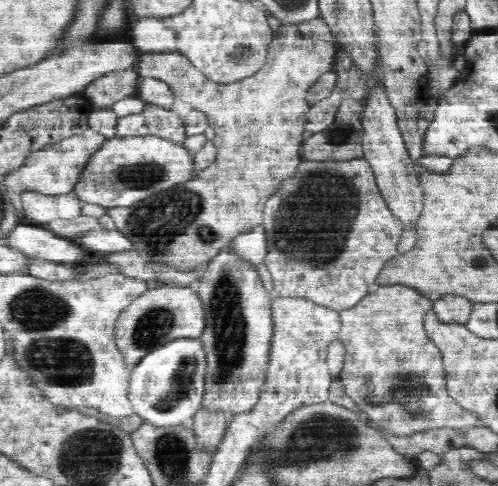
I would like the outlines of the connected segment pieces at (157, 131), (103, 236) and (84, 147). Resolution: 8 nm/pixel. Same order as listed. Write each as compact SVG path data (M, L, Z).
M146 103L141 113L150 134L176 142L183 142L186 139L182 119L171 109Z
M98 228L96 231L88 233L88 236L82 236L75 240L78 245L90 249L100 254L112 254L120 252L138 252L136 245L132 240L124 236L117 228L114 230L106 230Z
M90 128L80 134L66 136L56 144L48 144L28 154L22 166L5 176L4 183L14 194L20 195L31 192L56 196L72 193L80 182L84 169L107 140L107 136Z

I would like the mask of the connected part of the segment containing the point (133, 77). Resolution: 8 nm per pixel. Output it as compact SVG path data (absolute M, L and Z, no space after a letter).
M134 69L115 72L94 80L82 91L95 107L109 107L120 99L136 94L140 78Z

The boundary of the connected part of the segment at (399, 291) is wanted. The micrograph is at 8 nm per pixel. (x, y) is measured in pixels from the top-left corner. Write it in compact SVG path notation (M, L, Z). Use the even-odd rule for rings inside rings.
M404 285L379 286L375 292L368 293L364 296L364 299L359 304L340 311L342 330L339 332L338 341L344 345L346 360L344 360L344 366L339 382L341 385L344 384L344 392L346 392L346 394L348 394L348 396L352 398L352 400L354 400L360 408L362 408L367 418L373 420L376 424L381 424L384 428L389 428L396 434L401 434L402 436L439 428L456 430L458 428L468 428L468 426L482 426L480 421L476 419L476 415L472 415L472 413L464 411L464 409L462 409L460 405L456 404L456 401L447 393L445 388L445 366L443 365L441 350L439 349L439 346L436 346L435 342L430 340L427 329L425 328L425 320L428 318L428 314L432 312L432 301L424 298L424 296L420 295L416 289ZM378 408L392 408L394 412L400 412L398 416L400 416L404 422L376 422L376 420L394 420L394 418L376 418L376 410L378 410Z

